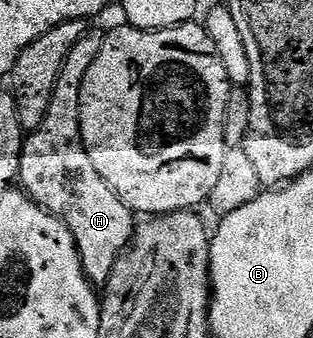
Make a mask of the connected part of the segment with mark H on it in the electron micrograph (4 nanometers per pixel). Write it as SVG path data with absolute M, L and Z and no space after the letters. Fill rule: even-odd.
M90 29L85 37L72 45L72 53L68 53L62 62L44 121L25 136L18 170L21 190L32 202L68 225L86 275L95 285L104 285L109 280L116 261L129 247L136 226L135 212L130 211L112 185L96 173L96 165L92 165L92 157L88 157L80 129L80 89L84 77L88 77L88 69L92 69L96 57L100 57L103 38L103 32Z

